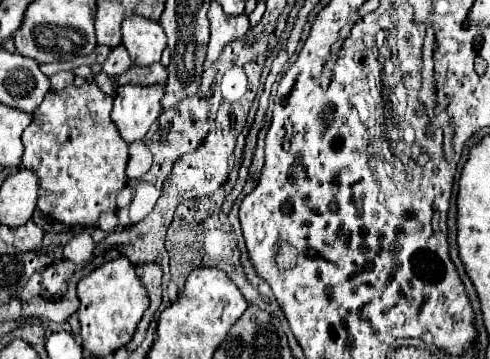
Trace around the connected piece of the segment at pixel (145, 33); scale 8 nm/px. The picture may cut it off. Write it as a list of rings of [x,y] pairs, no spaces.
[[[133,16],[129,20],[123,22],[123,46],[127,48],[131,60],[135,66],[151,66],[153,62],[161,60],[161,52],[167,46],[167,36],[163,32],[163,28],[157,22],[151,22],[143,16]]]

